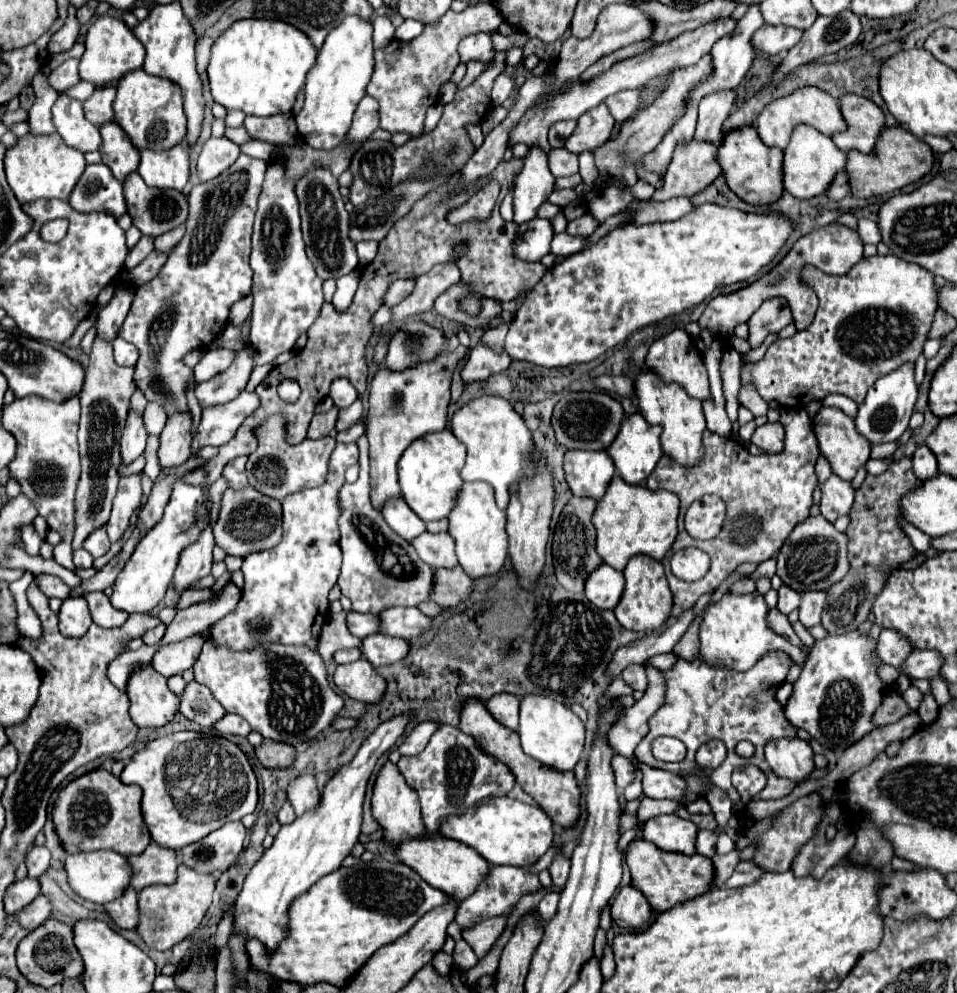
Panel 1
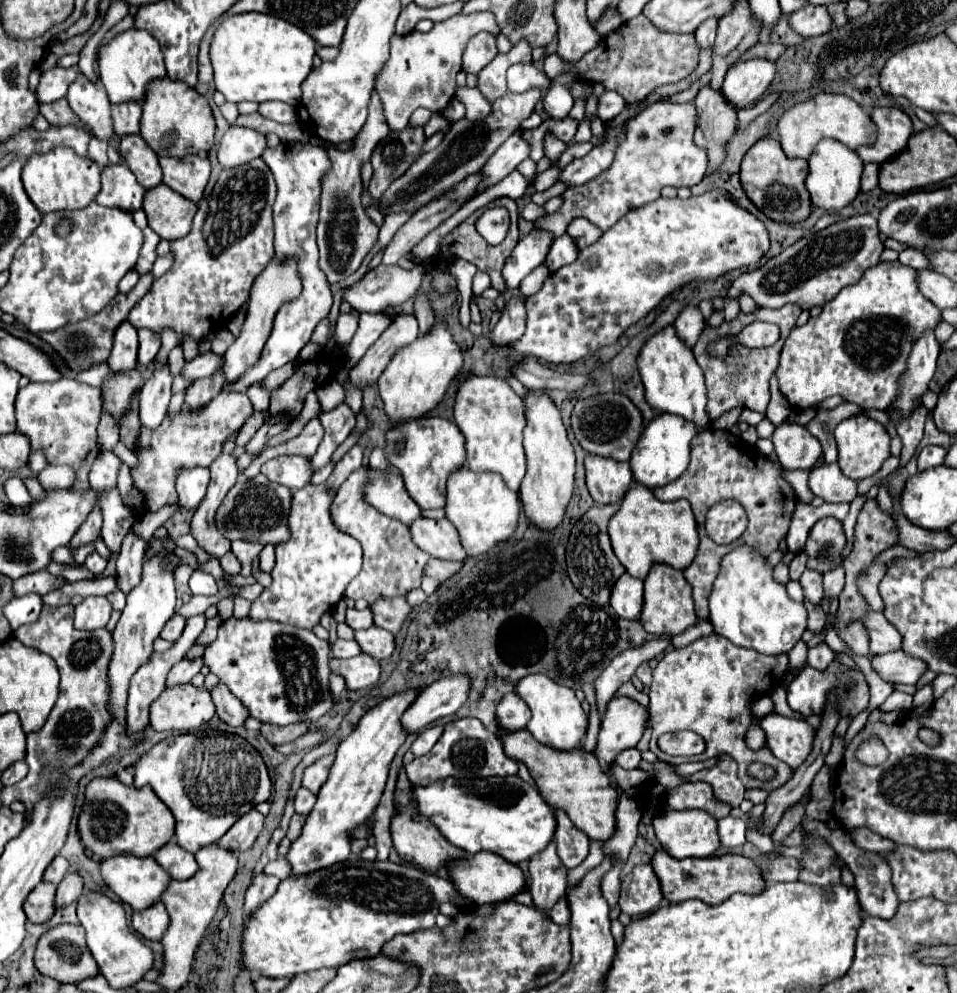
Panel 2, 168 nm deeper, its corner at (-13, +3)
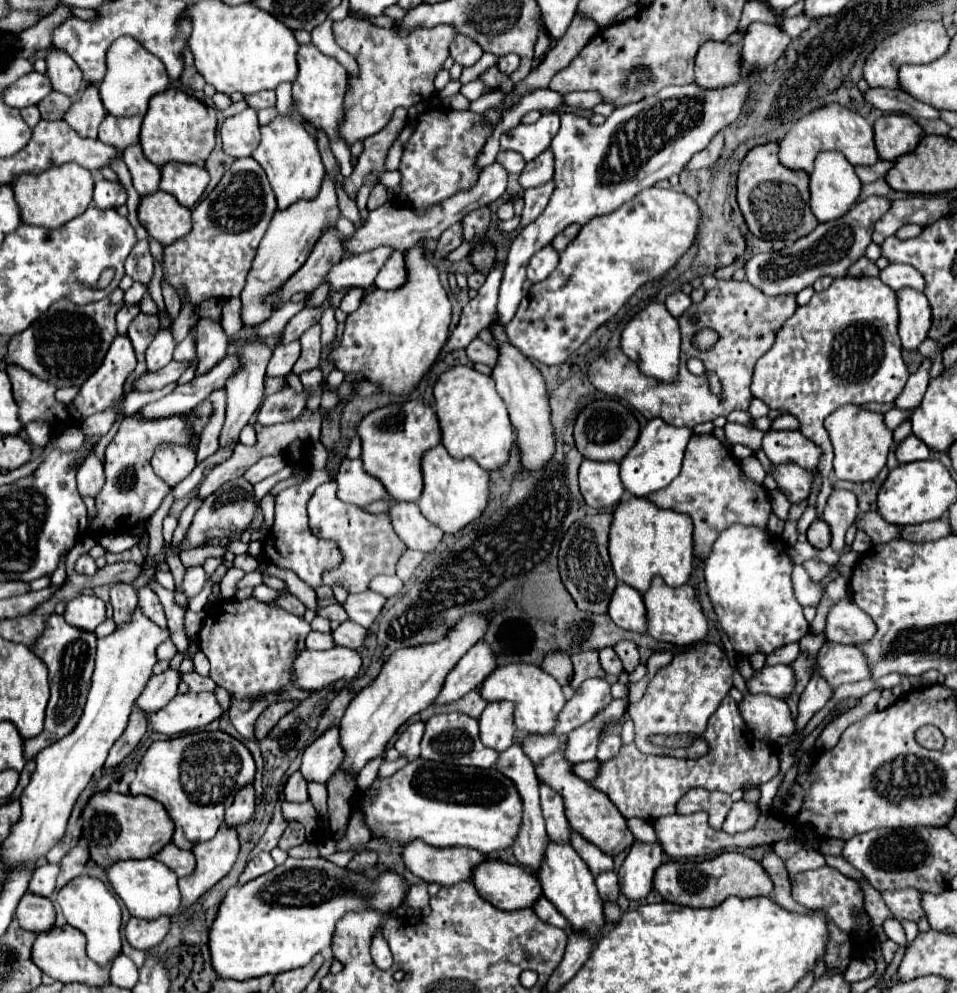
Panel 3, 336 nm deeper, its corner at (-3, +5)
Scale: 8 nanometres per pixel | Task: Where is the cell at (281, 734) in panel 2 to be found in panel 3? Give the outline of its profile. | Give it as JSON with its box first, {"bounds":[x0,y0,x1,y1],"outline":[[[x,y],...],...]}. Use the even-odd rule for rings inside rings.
{"bounds":[255,701,295,741],"outline":[[[279,701],[279,703],[273,703],[269,705],[257,719],[255,723],[255,739],[261,741],[265,739],[265,735],[275,727],[275,723],[285,715],[289,713],[291,709],[295,707],[295,701]]]}

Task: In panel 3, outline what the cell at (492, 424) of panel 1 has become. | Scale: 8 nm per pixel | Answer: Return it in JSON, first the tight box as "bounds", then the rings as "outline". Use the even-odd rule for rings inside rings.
{"bounds":[435,365,513,471],"outline":[[[455,365],[439,375],[435,387],[435,413],[441,427],[441,441],[455,459],[473,457],[483,469],[493,471],[509,459],[513,447],[513,427],[503,399],[495,391],[495,381],[469,365]]]}

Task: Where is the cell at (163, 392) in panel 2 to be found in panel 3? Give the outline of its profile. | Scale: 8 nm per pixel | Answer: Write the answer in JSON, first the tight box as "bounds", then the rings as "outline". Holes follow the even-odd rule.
{"bounds":[145,315,177,371],"outline":[[[167,315],[165,323],[161,323],[159,333],[155,335],[153,343],[149,345],[149,349],[145,353],[145,363],[147,363],[149,371],[159,371],[161,367],[165,367],[173,359],[173,349],[177,343],[173,339],[171,325],[173,325],[173,317]]]}

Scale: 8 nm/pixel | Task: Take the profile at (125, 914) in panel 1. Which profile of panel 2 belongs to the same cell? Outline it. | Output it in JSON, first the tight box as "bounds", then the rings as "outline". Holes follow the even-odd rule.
{"bounds":[131,903,169,939],"outline":[[[159,903],[159,905],[153,905],[151,909],[133,911],[131,925],[145,939],[161,939],[169,925],[169,915],[167,915],[165,907]]]}

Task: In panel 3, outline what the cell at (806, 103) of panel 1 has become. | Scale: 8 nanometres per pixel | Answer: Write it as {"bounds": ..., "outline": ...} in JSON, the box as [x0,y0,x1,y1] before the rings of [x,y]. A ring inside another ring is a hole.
{"bounds":[779,105,879,173],"outline":[[[825,105],[821,109],[811,111],[791,127],[787,137],[779,145],[781,145],[779,161],[789,169],[805,173],[813,171],[813,161],[821,151],[839,151],[855,167],[873,165],[879,159],[873,143],[873,125],[865,121],[859,113],[853,113],[841,105]]]}

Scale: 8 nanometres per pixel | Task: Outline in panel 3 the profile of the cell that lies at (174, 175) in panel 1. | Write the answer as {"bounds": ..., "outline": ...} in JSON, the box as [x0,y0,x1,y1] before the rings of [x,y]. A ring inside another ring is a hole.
{"bounds":[161,163,209,209],"outline":[[[167,163],[161,169],[161,191],[177,197],[181,205],[193,209],[209,185],[209,173],[199,165],[185,163]]]}

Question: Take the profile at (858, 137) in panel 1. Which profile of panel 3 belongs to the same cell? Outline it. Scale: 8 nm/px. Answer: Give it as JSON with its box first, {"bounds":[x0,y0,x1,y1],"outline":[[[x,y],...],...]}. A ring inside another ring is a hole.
{"bounds":[875,115,923,161],"outline":[[[883,115],[875,123],[875,147],[879,159],[895,161],[913,151],[923,135],[921,125],[909,115]]]}

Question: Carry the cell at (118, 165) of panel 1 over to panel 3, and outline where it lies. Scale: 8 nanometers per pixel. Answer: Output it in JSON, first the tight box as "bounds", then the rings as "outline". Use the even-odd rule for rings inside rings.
{"bounds":[123,145,161,195],"outline":[[[131,145],[123,151],[123,161],[129,167],[129,173],[133,177],[133,187],[139,191],[139,195],[151,195],[159,191],[161,181],[161,169],[153,165],[149,159],[145,159],[139,145]]]}

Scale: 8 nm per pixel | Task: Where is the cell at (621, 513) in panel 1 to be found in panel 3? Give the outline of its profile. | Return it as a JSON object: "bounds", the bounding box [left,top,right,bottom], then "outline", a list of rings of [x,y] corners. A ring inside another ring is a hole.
{"bounds":[609,497,693,593],"outline":[[[631,497],[619,503],[611,533],[609,533],[609,555],[615,575],[621,583],[645,593],[653,577],[663,577],[669,587],[681,587],[689,581],[693,571],[693,523],[689,515],[675,513],[671,509],[655,507],[647,499]]]}

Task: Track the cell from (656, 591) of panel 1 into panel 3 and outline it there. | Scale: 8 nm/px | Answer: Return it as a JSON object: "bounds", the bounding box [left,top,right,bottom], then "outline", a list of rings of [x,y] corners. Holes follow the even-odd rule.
{"bounds":[643,577,709,645],"outline":[[[655,577],[649,591],[643,593],[643,601],[647,607],[647,627],[649,635],[657,641],[667,641],[673,645],[693,645],[699,641],[705,641],[709,625],[707,617],[703,615],[703,609],[695,597],[695,589],[691,585],[685,587],[669,587],[661,577]]]}

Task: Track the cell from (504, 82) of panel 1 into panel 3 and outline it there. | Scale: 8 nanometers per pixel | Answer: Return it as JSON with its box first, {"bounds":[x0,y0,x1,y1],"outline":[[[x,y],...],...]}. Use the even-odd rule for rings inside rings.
{"bounds":[497,53,521,75],"outline":[[[509,53],[509,55],[505,55],[505,57],[499,57],[497,67],[499,67],[499,71],[501,71],[501,73],[511,75],[511,73],[519,67],[519,63],[521,63],[521,57],[519,57],[519,55],[515,55],[515,53]]]}

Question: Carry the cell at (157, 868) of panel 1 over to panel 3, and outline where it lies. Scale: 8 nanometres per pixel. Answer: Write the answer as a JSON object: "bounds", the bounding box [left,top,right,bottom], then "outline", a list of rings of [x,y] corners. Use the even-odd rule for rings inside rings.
{"bounds":[155,843,195,877],"outline":[[[167,843],[155,857],[157,861],[165,863],[171,871],[175,871],[179,877],[187,877],[195,871],[195,855],[191,851],[175,847],[173,843]]]}

